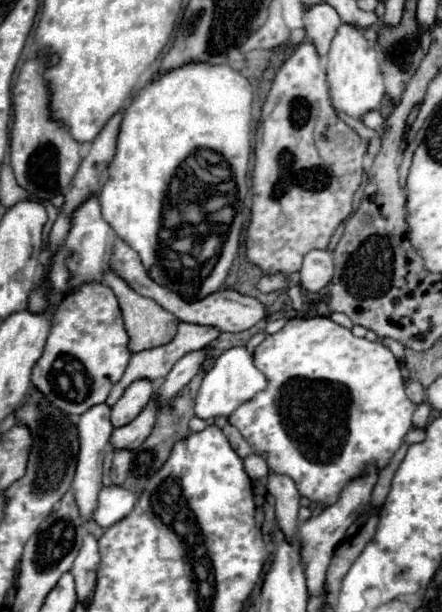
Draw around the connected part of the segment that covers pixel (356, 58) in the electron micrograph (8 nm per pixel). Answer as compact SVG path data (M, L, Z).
M348 23L338 27L328 51L326 71L330 83L330 99L336 111L344 111L350 117L360 119L364 113L380 109L380 103L386 95L384 79L380 73L380 53L366 41L364 29Z

